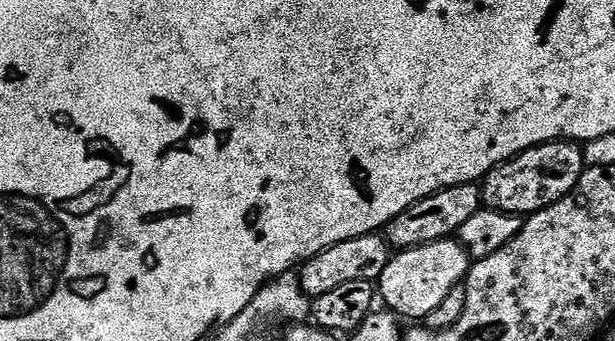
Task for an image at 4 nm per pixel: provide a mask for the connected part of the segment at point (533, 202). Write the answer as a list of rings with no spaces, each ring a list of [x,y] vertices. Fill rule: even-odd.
[[[581,143],[537,144],[530,151],[521,152],[513,160],[506,161],[486,175],[480,184],[483,205],[497,212],[529,218],[535,212],[571,195],[587,167],[586,154]]]

